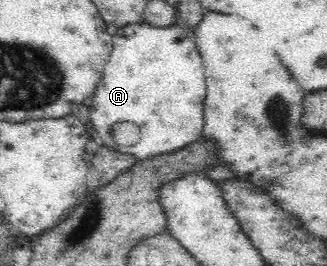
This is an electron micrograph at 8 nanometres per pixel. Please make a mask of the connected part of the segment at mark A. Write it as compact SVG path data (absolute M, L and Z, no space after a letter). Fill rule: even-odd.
M146 22L131 24L120 28L114 36L114 50L96 86L89 122L103 145L144 160L174 153L200 138L204 126L204 96L206 82L202 60L183 26L156 28ZM118 122L136 124L140 128L140 141L134 146L114 144L112 126Z

